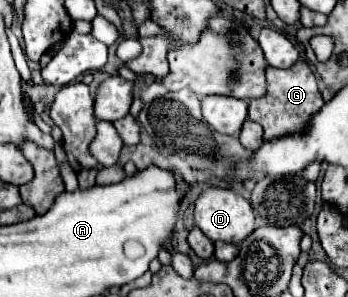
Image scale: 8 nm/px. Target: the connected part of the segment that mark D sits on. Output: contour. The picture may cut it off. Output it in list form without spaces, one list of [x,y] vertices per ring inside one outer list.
[[[210,187],[206,189],[194,209],[194,221],[196,227],[210,239],[210,241],[224,241],[238,245],[242,239],[246,239],[254,231],[254,211],[248,199],[244,199],[238,191],[228,187]]]

